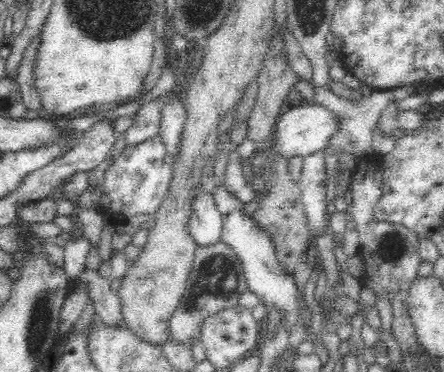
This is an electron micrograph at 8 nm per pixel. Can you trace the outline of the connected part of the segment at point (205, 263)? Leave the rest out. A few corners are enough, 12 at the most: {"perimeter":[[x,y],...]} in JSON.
{"perimeter":[[221,240],[197,245],[170,319],[172,342],[199,342],[202,320],[248,290]]}

